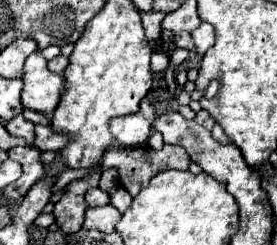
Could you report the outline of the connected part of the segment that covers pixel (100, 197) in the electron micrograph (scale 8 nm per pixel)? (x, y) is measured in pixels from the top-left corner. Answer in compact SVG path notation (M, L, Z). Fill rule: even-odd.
M91 188L91 190L87 190L85 200L89 206L105 206L105 204L109 204L109 194L103 192L101 188Z

